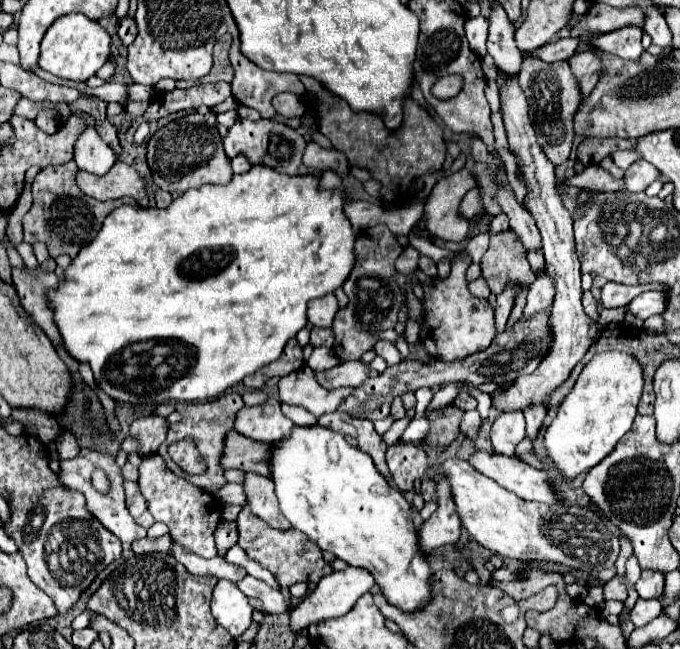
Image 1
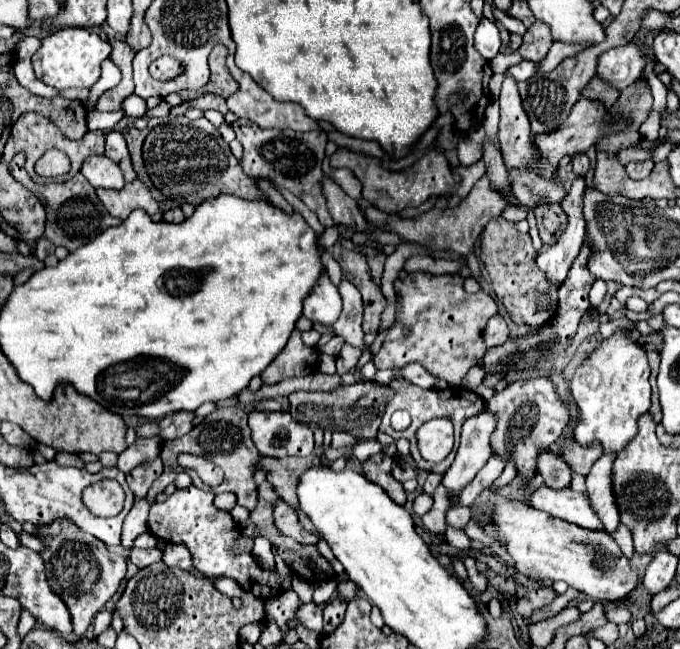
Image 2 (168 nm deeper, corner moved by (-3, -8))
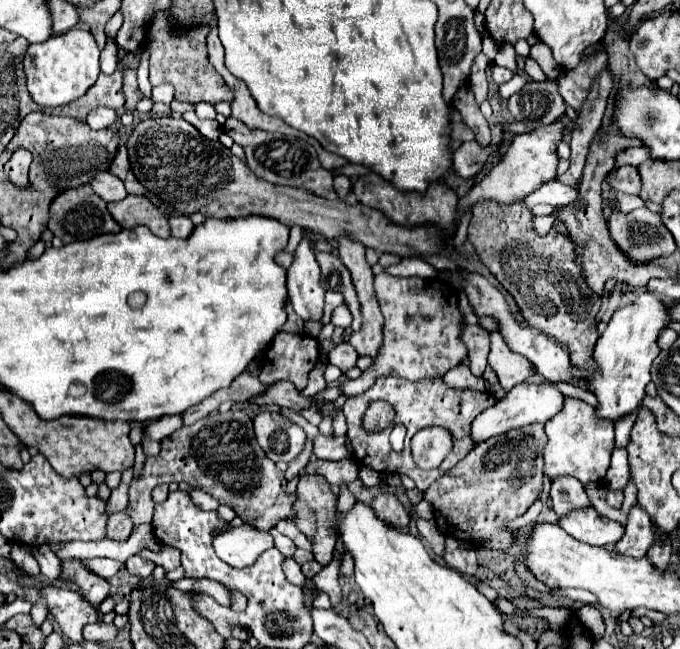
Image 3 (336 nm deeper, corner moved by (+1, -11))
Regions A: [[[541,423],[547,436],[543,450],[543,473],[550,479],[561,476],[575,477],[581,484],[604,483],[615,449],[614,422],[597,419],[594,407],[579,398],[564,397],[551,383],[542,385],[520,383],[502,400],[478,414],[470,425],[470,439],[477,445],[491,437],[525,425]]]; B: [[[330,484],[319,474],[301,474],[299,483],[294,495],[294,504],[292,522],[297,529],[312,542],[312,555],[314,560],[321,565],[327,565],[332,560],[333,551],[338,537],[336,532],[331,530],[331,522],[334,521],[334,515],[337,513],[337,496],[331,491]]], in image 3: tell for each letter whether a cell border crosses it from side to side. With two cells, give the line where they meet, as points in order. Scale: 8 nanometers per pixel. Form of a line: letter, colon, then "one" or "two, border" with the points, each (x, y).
A: two, border (564, 397), (561, 400), (561, 407), (543, 424)
B: one

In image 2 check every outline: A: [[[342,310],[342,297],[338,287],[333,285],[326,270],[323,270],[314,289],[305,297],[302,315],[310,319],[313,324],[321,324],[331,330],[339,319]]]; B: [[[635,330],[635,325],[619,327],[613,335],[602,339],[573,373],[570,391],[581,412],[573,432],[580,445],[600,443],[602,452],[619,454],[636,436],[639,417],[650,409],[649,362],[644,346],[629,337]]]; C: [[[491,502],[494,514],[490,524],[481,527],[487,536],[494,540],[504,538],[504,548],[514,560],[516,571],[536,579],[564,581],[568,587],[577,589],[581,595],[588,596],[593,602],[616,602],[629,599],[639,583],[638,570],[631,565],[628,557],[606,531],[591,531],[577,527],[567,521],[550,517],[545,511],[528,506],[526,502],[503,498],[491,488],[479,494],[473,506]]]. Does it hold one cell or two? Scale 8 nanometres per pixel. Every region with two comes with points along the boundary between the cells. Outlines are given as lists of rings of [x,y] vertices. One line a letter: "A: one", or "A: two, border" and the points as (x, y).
A: one
B: one
C: one

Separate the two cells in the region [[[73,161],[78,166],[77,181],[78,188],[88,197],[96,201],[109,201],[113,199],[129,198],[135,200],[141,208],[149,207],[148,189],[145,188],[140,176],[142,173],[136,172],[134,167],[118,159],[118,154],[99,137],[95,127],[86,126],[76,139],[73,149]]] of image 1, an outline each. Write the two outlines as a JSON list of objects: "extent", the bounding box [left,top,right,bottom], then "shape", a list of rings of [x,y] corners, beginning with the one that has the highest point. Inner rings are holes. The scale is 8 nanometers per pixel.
[{"extent":[73,126,118,175],"shape":[[[86,126],[76,139],[73,161],[78,170],[94,175],[105,175],[118,160],[118,154],[99,137],[95,127]]]},{"extent":[75,159,148,208],"shape":[[[118,159],[105,175],[79,170],[75,181],[84,194],[96,201],[129,198],[135,200],[141,208],[148,208],[148,189],[146,187],[144,191],[141,175],[134,167]]]}]

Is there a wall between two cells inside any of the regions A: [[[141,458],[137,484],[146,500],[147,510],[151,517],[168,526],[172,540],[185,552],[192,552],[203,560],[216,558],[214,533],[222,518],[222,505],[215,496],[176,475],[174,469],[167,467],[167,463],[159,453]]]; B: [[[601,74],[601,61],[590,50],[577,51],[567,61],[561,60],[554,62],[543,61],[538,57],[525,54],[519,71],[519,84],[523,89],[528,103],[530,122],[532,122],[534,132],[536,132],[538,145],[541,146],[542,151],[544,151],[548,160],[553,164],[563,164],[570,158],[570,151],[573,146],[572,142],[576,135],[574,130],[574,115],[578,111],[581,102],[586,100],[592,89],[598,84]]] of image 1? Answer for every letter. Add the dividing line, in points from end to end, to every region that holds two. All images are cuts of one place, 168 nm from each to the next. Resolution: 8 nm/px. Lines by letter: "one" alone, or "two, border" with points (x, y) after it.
A: one
B: two, border (567, 61), (568, 68), (578, 85), (579, 95), (583, 99)

